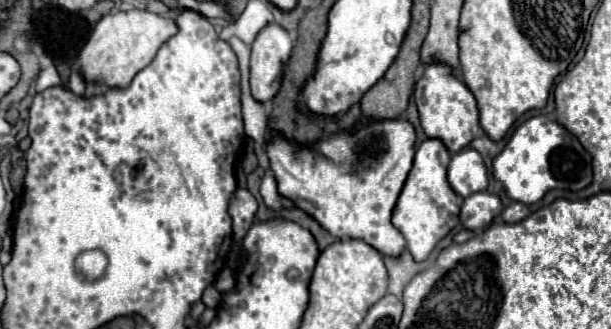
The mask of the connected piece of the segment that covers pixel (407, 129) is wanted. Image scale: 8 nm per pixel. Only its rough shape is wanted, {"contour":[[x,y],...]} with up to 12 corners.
{"contour":[[406,120],[298,148],[272,134],[280,194],[332,236],[398,258]]}

